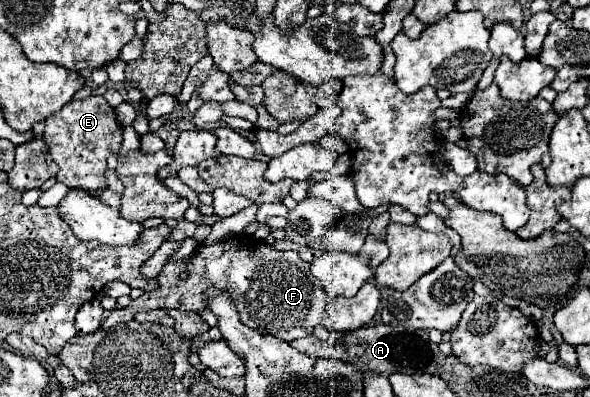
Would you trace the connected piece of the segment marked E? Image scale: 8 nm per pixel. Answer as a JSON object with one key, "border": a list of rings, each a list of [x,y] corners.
{"border":[[[87,97],[83,101],[69,101],[61,111],[45,119],[43,139],[49,147],[51,159],[57,163],[57,181],[67,187],[97,191],[107,187],[105,169],[107,157],[121,149],[121,125],[115,119],[115,111],[103,97]]]}

